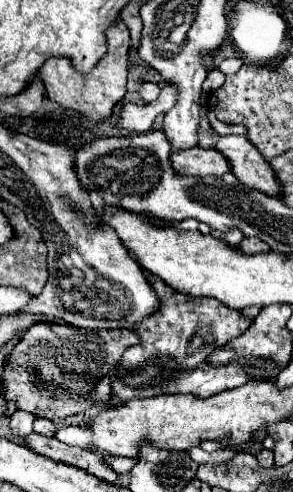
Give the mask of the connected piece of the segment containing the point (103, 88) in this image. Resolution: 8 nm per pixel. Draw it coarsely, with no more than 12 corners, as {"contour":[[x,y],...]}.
{"contour":[[108,33],[108,53],[88,75],[68,59],[40,67],[50,101],[90,121],[112,117],[126,95],[130,33]]}

